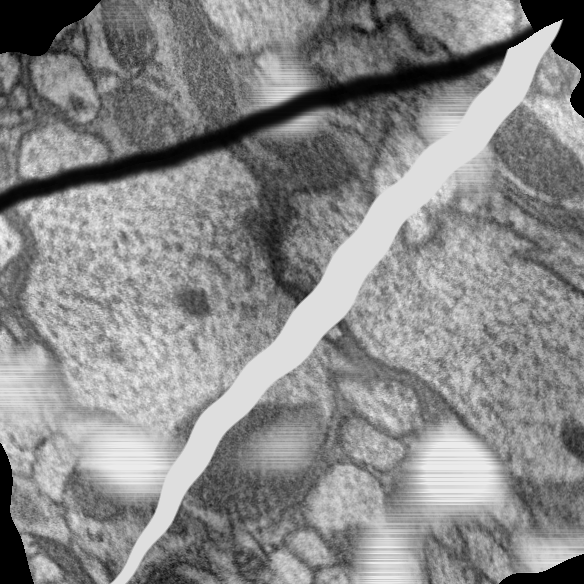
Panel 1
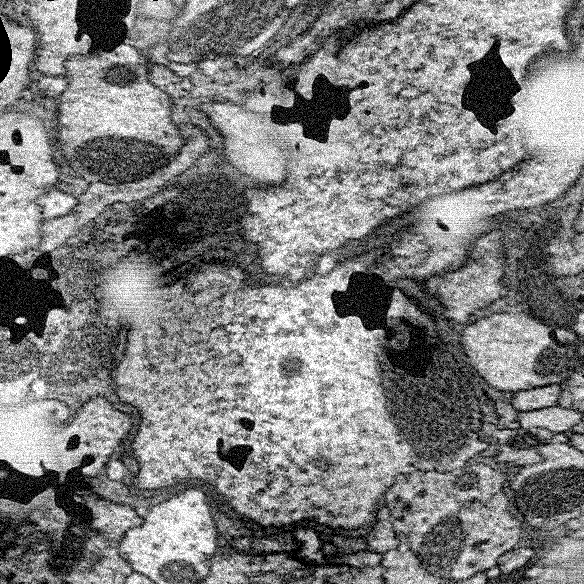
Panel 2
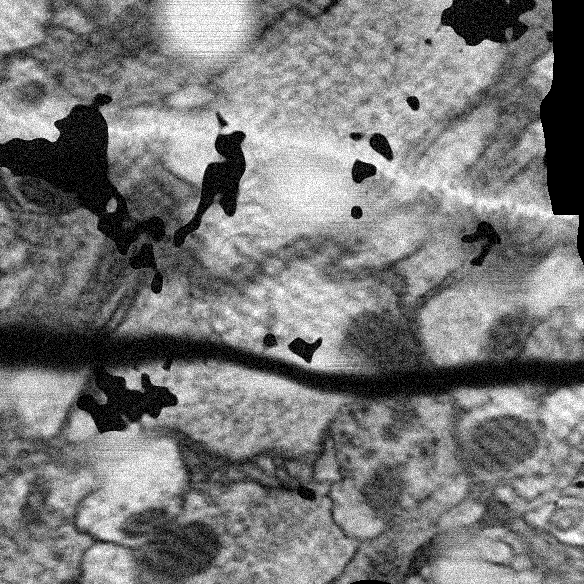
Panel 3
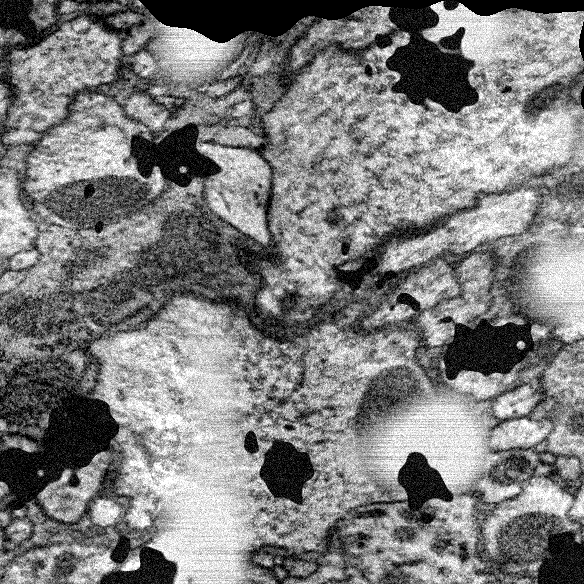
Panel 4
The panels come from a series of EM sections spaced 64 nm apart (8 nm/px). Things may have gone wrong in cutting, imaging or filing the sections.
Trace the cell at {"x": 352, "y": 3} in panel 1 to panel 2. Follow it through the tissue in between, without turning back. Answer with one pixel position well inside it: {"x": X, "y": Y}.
{"x": 53, "y": 86}

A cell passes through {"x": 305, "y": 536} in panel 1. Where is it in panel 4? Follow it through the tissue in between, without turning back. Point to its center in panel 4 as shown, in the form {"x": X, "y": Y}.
{"x": 522, "y": 400}

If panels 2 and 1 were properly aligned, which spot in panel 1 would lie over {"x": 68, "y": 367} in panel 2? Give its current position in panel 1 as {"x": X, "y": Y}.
{"x": 136, "y": 109}

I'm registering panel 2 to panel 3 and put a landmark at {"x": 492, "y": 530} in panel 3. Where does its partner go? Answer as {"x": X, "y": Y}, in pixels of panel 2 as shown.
{"x": 543, "y": 569}

